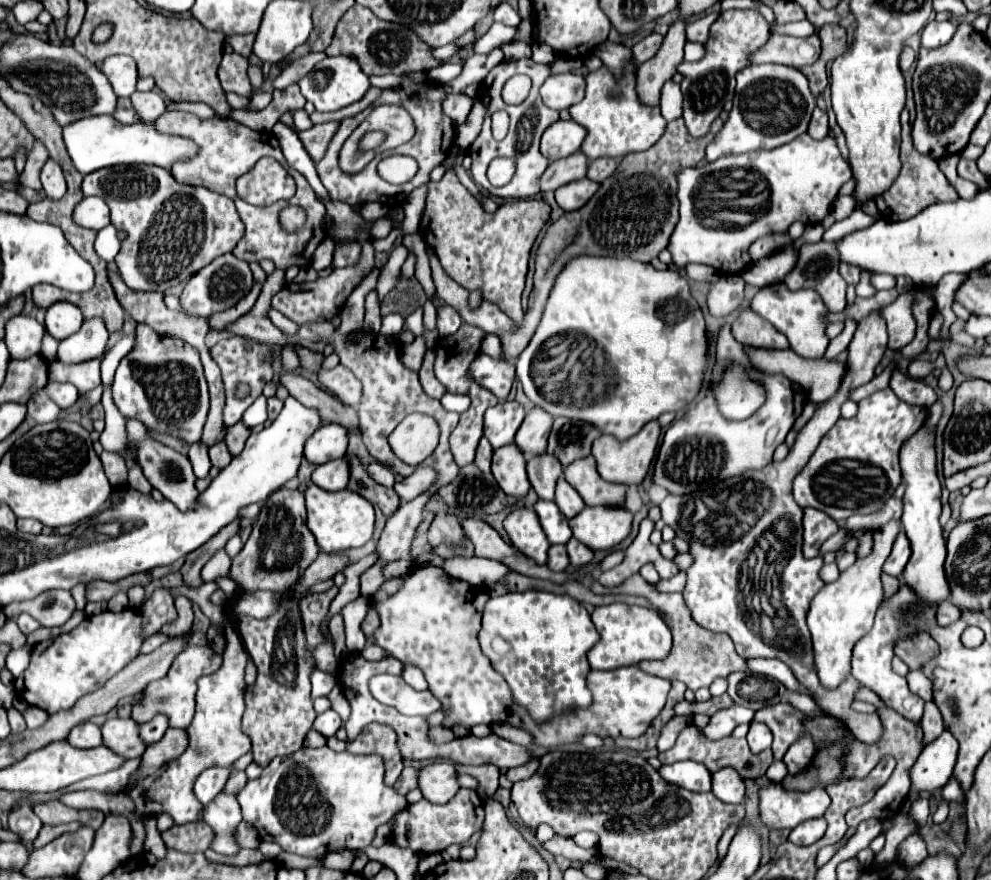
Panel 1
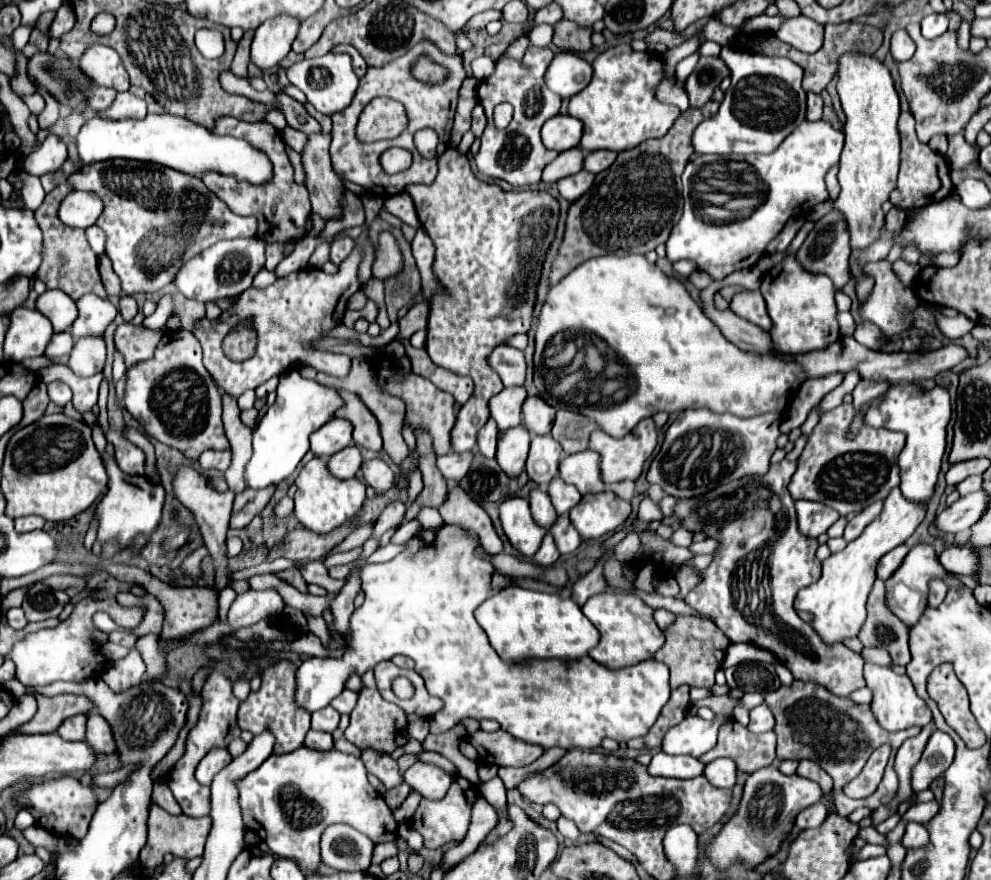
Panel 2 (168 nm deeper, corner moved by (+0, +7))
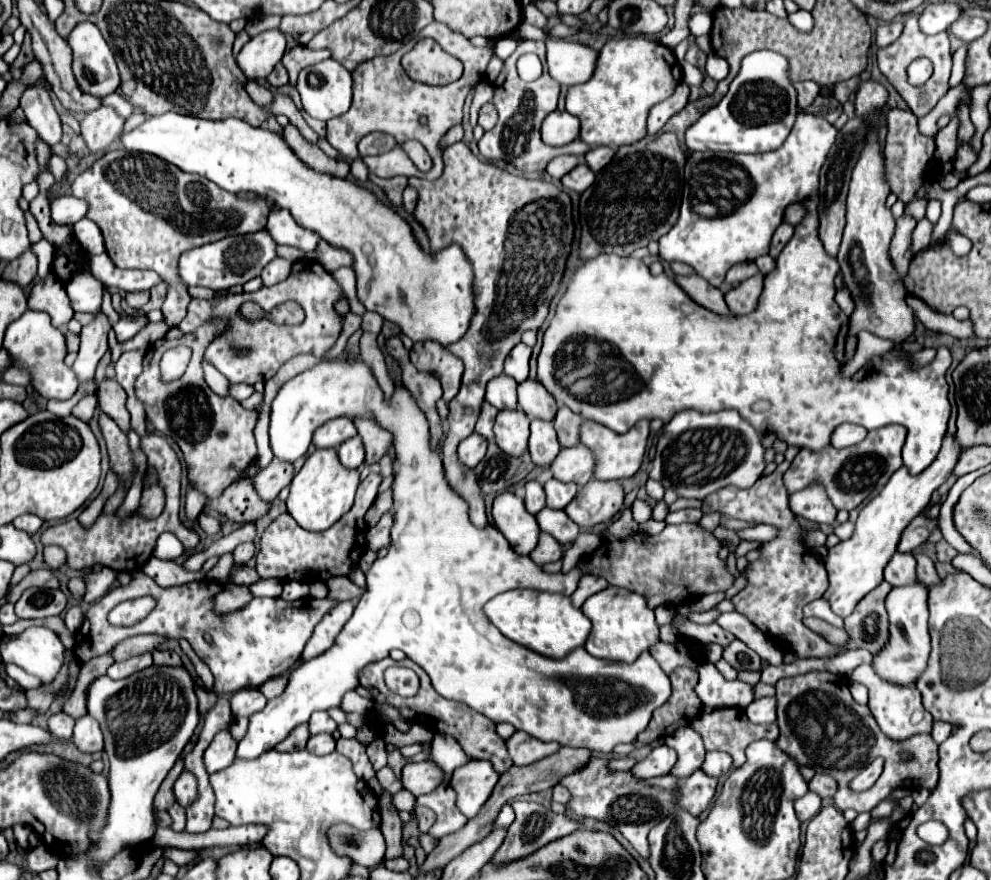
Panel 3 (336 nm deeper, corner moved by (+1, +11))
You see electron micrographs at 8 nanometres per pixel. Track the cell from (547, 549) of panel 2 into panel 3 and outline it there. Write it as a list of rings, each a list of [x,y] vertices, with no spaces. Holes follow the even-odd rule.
[[[541,533],[537,547],[531,551],[529,557],[537,565],[545,565],[545,563],[551,563],[551,561],[559,561],[563,557],[563,547],[549,533]]]

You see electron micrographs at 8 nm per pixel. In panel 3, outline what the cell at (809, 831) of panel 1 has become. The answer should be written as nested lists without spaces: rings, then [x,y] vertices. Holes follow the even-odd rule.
[[[809,791],[801,799],[797,799],[797,803],[795,803],[795,813],[801,821],[813,819],[819,811],[821,811],[821,797],[817,793]]]

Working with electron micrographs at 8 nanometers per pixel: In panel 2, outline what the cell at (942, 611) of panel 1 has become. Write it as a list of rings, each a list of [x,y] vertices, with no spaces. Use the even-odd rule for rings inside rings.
[[[932,581],[932,583],[930,583],[928,605],[930,605],[930,607],[938,607],[938,605],[944,601],[946,593],[948,593],[948,587],[946,587],[942,581]]]

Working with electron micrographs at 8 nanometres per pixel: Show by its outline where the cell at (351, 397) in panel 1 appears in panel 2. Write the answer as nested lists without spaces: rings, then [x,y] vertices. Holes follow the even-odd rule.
[[[356,245],[348,259],[344,259],[338,265],[338,273],[324,273],[322,269],[302,269],[296,273],[290,273],[282,279],[278,279],[274,285],[256,289],[250,287],[250,291],[244,291],[236,305],[230,311],[224,311],[218,319],[210,321],[204,319],[196,323],[194,335],[202,343],[204,349],[204,365],[208,373],[214,377],[214,381],[234,399],[242,395],[246,389],[256,389],[264,381],[268,381],[274,375],[282,375],[288,371],[294,363],[304,361],[306,365],[312,365],[316,371],[334,375],[334,377],[346,377],[350,373],[352,359],[348,355],[336,355],[328,351],[318,351],[310,345],[310,341],[320,339],[320,333],[324,329],[336,327],[346,311],[346,303],[350,295],[354,295],[360,289],[358,269],[364,257],[364,249]],[[242,321],[250,321],[252,331],[256,333],[256,353],[246,361],[232,361],[222,351],[224,337],[236,329]]]

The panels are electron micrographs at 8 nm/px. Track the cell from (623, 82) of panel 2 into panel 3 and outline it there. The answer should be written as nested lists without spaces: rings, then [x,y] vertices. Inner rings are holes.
[[[645,37],[611,39],[603,45],[593,77],[567,91],[565,107],[581,121],[581,141],[597,145],[631,145],[645,137],[649,109],[673,95],[681,83],[681,65],[673,51]]]

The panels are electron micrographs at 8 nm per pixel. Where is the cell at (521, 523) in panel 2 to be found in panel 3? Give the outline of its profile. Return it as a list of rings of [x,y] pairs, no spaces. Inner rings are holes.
[[[509,491],[497,495],[491,515],[495,527],[505,535],[505,539],[517,553],[527,555],[533,551],[539,537],[539,525],[535,517],[525,509],[521,497]]]

